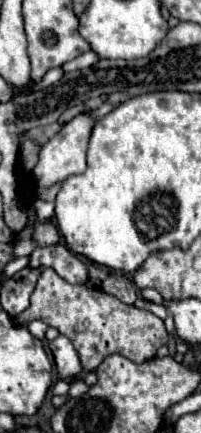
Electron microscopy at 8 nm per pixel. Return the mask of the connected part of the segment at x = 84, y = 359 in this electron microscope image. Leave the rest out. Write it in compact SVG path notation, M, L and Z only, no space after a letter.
M52 268L42 270L42 276L38 278L36 290L32 294L30 308L16 318L18 322L42 320L48 326L54 326L66 338L70 338L84 370L96 370L100 362L112 354L122 354L128 360L142 364L154 358L156 350L168 342L164 322L152 312L128 306L118 298L106 294L102 288L70 284L64 278L60 278Z

